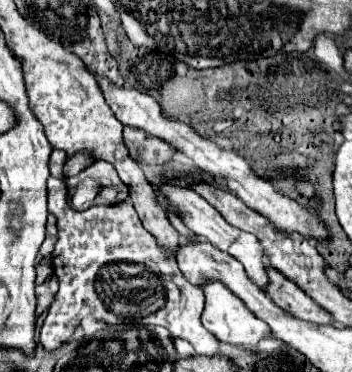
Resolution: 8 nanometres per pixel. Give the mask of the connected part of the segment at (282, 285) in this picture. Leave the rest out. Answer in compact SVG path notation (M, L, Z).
M266 268L266 274L268 274L270 282L266 284L264 292L270 296L270 300L276 306L280 306L282 310L290 312L292 316L296 316L300 320L308 320L314 324L332 322L332 318L330 318L330 314L326 314L326 310L322 310L316 302L306 298L306 294L302 294L302 290L298 290L298 286L294 286L294 282L290 282L286 276L278 274L278 270Z

